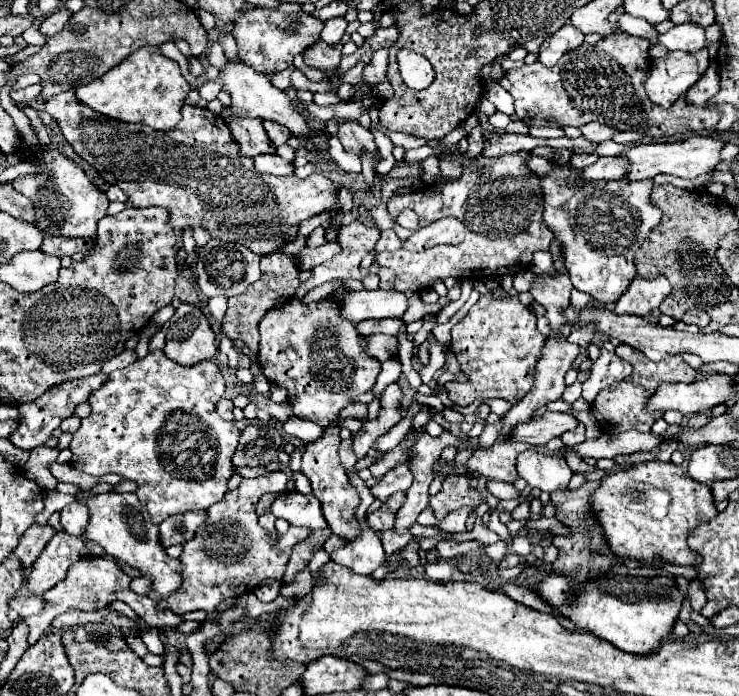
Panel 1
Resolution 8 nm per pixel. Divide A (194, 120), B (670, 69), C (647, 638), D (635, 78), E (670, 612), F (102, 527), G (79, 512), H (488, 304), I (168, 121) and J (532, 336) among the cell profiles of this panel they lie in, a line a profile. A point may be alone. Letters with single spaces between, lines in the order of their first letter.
A
B
C E
D
F
G
H J
I

